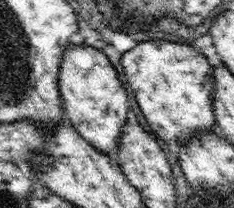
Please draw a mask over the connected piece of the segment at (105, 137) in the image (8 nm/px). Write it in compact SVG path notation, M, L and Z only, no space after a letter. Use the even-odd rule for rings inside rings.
M68 42L60 64L58 90L64 101L64 114L69 124L96 150L107 154L117 164L122 126L127 120L128 98L110 59L93 46Z

